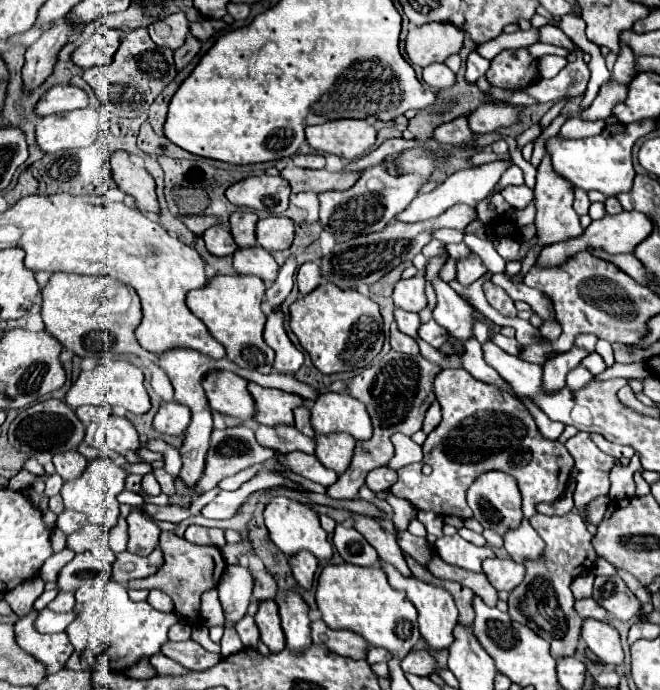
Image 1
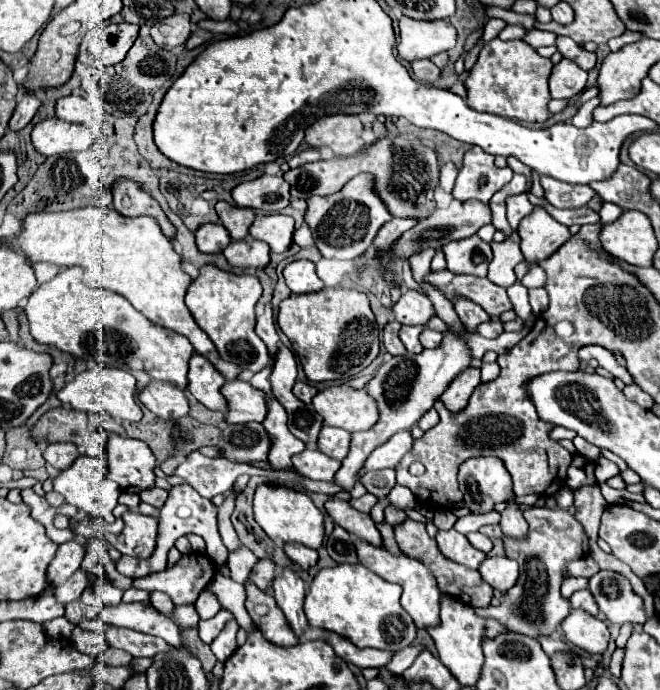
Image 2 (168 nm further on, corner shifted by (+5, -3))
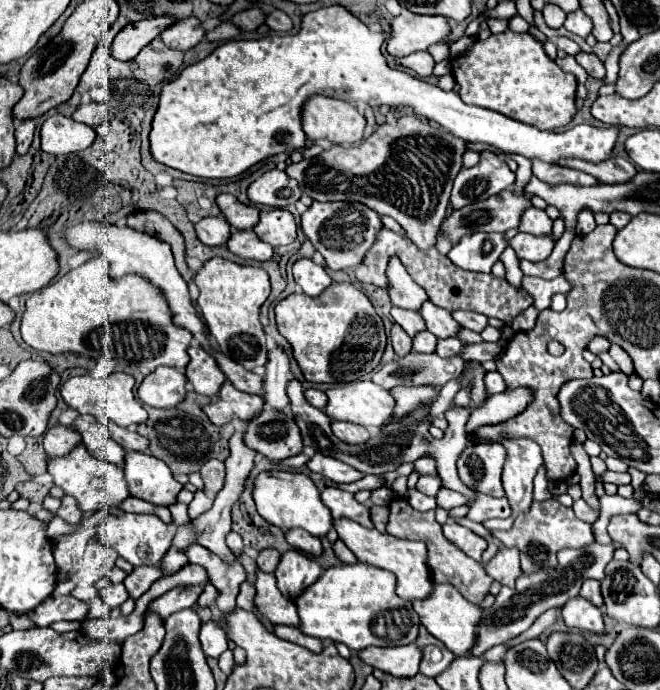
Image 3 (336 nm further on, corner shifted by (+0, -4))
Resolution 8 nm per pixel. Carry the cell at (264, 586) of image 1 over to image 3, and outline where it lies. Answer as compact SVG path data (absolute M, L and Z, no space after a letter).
M265 548L257 556L257 564L259 564L261 572L275 572L279 560L281 560L281 554L277 550L273 550L273 548Z

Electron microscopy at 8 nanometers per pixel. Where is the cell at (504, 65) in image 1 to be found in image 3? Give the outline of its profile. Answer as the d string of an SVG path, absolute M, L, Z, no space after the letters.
M505 30L485 42L475 42L473 48L453 60L453 76L461 86L461 100L467 104L503 112L513 120L523 120L543 130L565 126L575 114L575 76L563 72L529 34Z

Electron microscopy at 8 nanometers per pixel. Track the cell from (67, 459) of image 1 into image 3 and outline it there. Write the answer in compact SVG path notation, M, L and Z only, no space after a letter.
M57 424L57 426L53 426L53 428L47 430L45 440L43 440L43 446L45 446L45 452L47 452L49 458L59 458L59 456L63 458L79 442L81 442L81 436L75 430Z

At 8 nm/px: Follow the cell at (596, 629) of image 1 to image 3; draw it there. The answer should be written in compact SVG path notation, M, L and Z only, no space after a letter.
M581 596L571 598L563 606L563 620L567 628L577 628L593 634L605 634L605 624L603 624L603 614L597 606L591 602L583 600Z

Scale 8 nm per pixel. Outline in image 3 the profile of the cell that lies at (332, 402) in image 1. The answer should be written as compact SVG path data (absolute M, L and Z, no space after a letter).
M357 380L339 388L329 388L327 398L325 414L331 420L345 420L365 428L383 426L395 408L389 390L371 380Z

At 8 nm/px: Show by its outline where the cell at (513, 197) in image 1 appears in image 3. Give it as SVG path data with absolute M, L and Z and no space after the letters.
M529 206L521 214L519 230L535 234L535 236L541 236L541 234L549 234L551 232L551 224L553 224L553 220L545 214L545 210Z

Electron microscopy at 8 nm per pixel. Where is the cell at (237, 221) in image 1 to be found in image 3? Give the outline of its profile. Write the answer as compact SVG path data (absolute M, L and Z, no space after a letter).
M219 194L217 204L219 204L225 220L237 230L251 230L259 222L259 210L255 206L241 204L231 194Z

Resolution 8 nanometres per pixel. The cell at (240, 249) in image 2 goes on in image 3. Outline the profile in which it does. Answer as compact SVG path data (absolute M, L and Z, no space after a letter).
M233 230L231 240L227 242L227 248L241 258L249 258L249 260L271 260L273 256L273 248L267 242L261 242L253 230Z

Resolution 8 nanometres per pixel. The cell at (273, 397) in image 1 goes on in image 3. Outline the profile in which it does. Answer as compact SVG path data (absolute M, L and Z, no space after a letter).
M227 380L219 390L219 398L203 408L209 420L217 426L231 422L233 418L251 420L263 412L263 398L257 394L247 394L235 390Z

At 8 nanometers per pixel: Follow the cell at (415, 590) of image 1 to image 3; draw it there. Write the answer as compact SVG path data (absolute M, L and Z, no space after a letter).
M335 520L333 526L335 526L339 538L349 546L349 550L357 556L359 562L389 570L397 576L397 594L403 600L415 602L415 600L425 600L431 596L433 580L431 580L431 572L427 566L427 546L423 542L399 540L391 534L381 534L379 530L363 528L361 524L357 524L353 520Z

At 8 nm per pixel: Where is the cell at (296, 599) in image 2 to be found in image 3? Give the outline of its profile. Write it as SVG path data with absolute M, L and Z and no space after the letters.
M289 550L281 556L275 576L283 596L287 596L289 600L295 600L321 576L321 566L313 558L305 556L303 552Z

